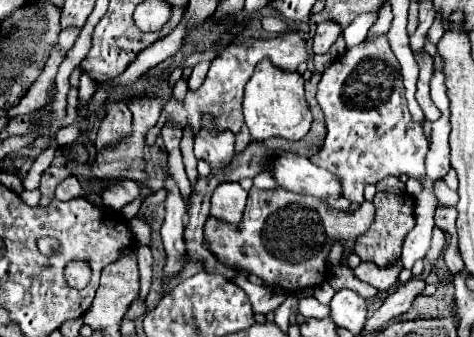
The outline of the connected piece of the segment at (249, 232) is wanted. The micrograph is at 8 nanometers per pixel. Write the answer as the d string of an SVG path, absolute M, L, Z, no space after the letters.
M253 188L249 192L243 220L237 226L231 226L209 216L205 222L205 238L211 252L225 266L243 268L249 274L263 278L269 286L283 288L287 294L297 294L301 288L315 288L325 282L327 276L323 274L327 272L327 254L331 248L327 244L333 240L353 244L355 238L371 226L373 218L373 202L363 202L357 210L345 214L335 208L327 208L325 202L315 196L303 196L283 188Z

